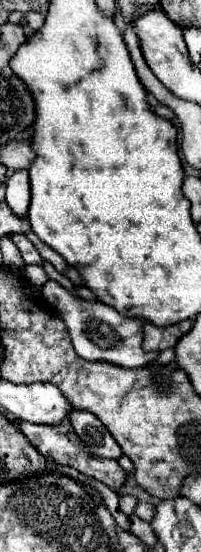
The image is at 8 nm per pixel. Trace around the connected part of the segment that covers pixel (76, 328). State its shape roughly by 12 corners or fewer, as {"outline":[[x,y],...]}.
{"outline":[[57,281],[43,297],[61,313],[77,355],[145,367],[141,325],[113,307],[79,299]]}

